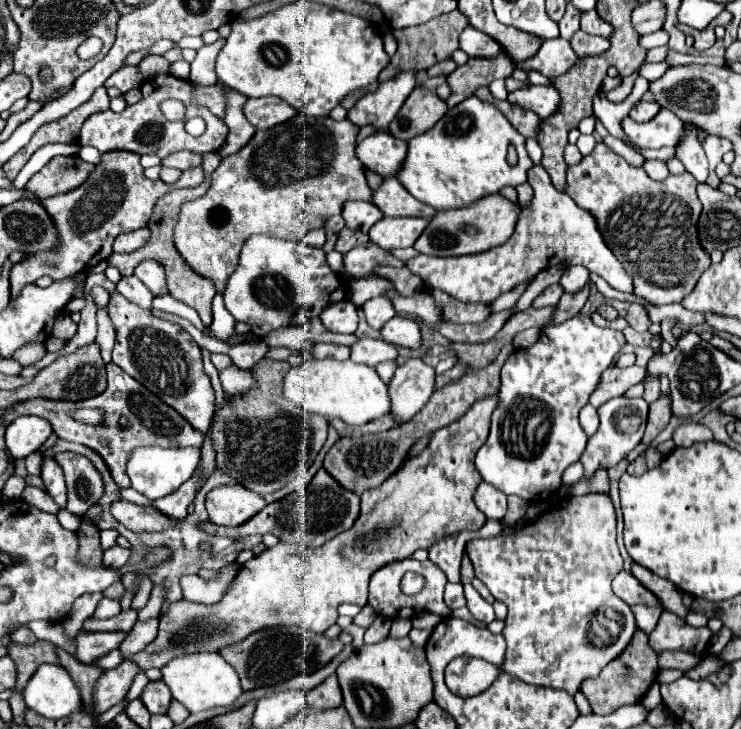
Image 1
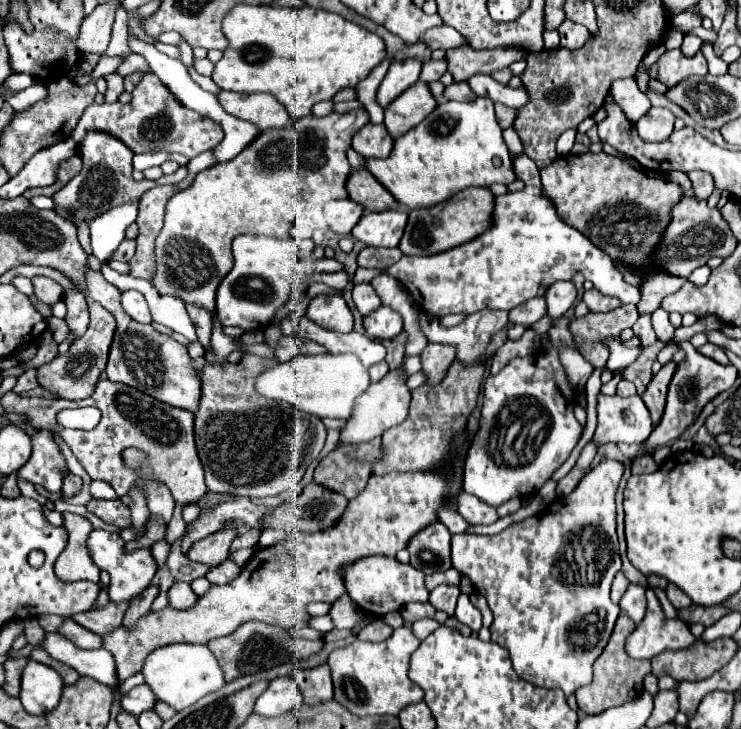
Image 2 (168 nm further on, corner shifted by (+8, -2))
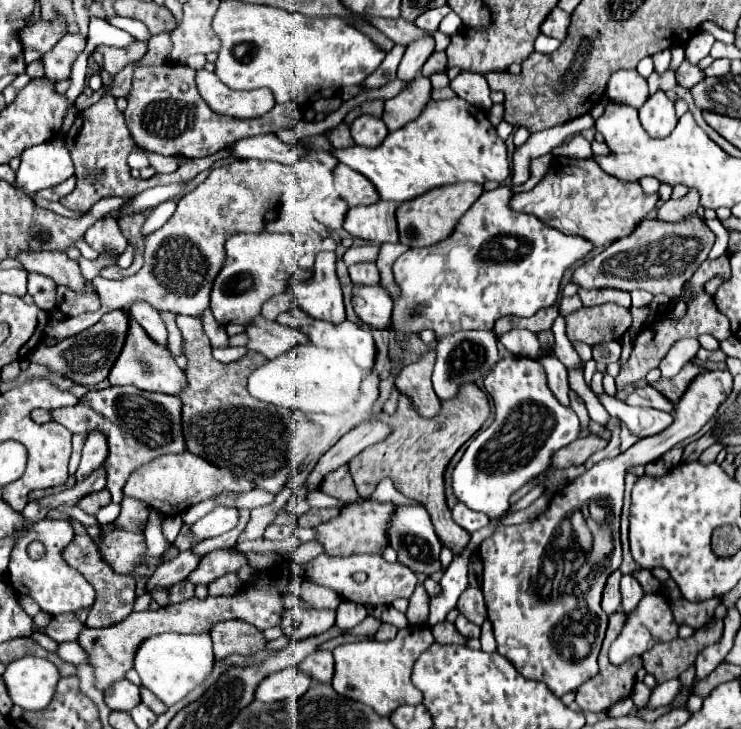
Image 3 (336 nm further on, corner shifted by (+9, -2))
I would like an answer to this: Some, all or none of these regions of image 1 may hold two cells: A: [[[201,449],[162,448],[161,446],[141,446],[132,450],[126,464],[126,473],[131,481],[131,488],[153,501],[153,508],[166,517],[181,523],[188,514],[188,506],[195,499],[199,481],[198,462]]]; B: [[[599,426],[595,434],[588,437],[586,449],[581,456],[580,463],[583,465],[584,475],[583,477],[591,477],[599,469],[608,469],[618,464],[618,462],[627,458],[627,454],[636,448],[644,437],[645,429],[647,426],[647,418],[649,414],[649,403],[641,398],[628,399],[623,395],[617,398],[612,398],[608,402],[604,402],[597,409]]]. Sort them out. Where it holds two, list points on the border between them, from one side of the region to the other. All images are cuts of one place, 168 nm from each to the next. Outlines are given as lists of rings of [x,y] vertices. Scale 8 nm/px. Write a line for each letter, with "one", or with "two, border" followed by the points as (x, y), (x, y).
A: two, border (197, 473), (184, 481), (174, 491), (152, 500)
B: one

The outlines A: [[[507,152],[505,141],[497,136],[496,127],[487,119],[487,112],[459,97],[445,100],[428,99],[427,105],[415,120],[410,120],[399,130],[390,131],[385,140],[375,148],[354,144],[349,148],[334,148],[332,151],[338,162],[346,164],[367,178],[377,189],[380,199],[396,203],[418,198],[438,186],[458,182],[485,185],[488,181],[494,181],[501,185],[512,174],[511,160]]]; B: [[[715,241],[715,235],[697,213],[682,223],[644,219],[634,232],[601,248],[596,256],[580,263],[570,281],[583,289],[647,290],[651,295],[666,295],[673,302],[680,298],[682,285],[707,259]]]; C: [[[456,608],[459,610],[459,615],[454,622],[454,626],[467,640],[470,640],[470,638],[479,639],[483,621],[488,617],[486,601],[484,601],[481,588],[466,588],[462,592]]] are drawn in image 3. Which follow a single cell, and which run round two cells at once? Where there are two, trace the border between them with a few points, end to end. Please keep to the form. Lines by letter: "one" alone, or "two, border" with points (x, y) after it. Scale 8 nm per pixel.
A: one
B: one
C: two, border (459, 613), (470, 621), (480, 627)

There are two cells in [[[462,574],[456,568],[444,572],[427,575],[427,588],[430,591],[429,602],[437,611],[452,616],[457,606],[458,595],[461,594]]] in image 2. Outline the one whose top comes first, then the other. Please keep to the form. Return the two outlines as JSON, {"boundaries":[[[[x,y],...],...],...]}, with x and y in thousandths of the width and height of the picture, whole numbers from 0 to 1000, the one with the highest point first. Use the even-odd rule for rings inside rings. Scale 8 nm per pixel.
{"boundaries":[[[[606,779],[599,785],[590,785],[586,787],[576,789],[574,797],[576,797],[576,807],[579,811],[586,809],[588,804],[606,802],[621,805],[623,787],[615,779]]],[[[594,802],[580,811],[579,826],[590,838],[602,840],[610,845],[617,831],[618,816],[622,809],[615,804]]]]}

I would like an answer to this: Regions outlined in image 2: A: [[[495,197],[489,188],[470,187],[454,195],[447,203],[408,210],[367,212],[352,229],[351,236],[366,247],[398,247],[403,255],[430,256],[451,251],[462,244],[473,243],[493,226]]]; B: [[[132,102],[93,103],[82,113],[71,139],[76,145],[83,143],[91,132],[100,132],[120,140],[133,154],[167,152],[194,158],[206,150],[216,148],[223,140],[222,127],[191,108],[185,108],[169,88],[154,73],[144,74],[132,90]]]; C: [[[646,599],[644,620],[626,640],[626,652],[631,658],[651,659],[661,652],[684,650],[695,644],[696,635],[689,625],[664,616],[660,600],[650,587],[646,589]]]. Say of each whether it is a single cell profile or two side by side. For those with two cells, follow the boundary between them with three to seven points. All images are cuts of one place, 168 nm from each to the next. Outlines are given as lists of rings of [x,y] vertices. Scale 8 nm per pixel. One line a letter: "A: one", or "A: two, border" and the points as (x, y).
A: two, border (408, 210), (406, 225), (397, 246)
B: one
C: one

